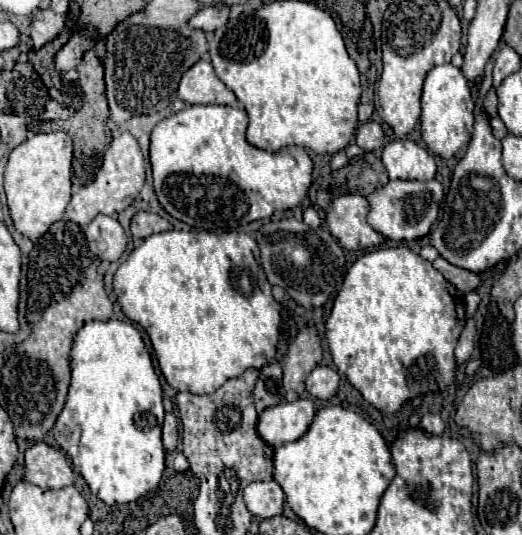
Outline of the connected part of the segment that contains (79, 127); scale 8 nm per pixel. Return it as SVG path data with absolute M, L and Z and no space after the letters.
M98 43L94 49L90 49L82 63L78 65L78 73L80 73L80 87L84 91L84 103L82 109L78 113L74 113L70 119L66 121L48 121L44 125L38 127L38 131L64 131L72 137L74 141L74 149L80 151L86 157L96 157L102 155L110 143L110 135L106 129L106 121L110 117L108 113L108 101L106 101L106 87L104 87L104 65L102 65L102 57L104 57L106 45Z

